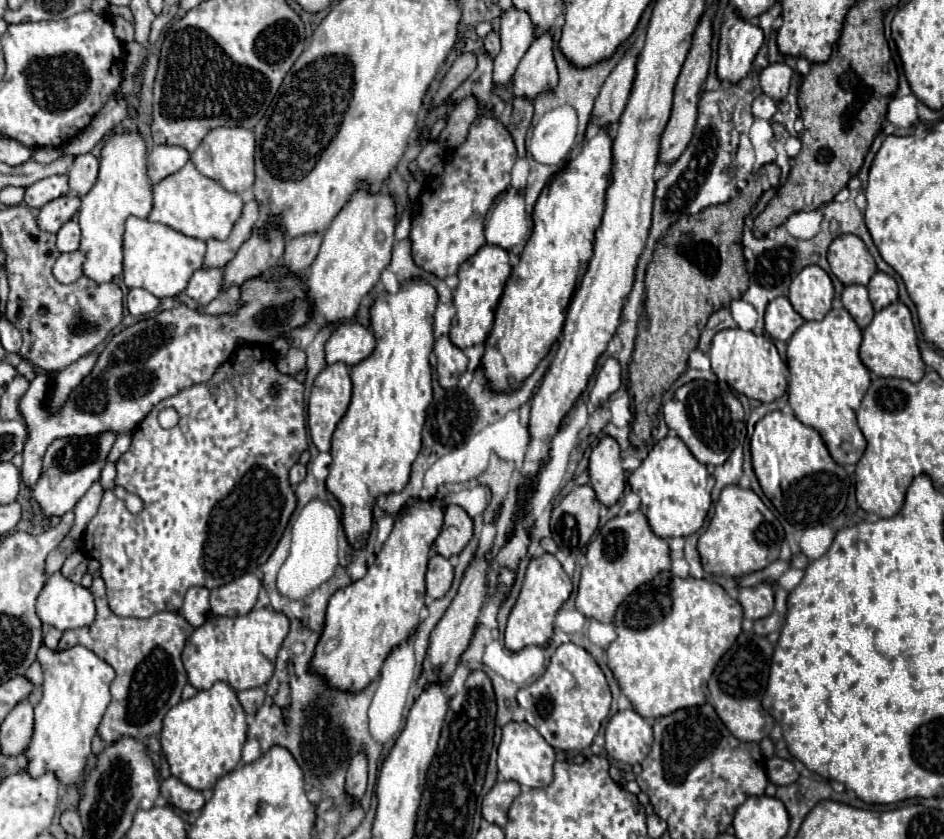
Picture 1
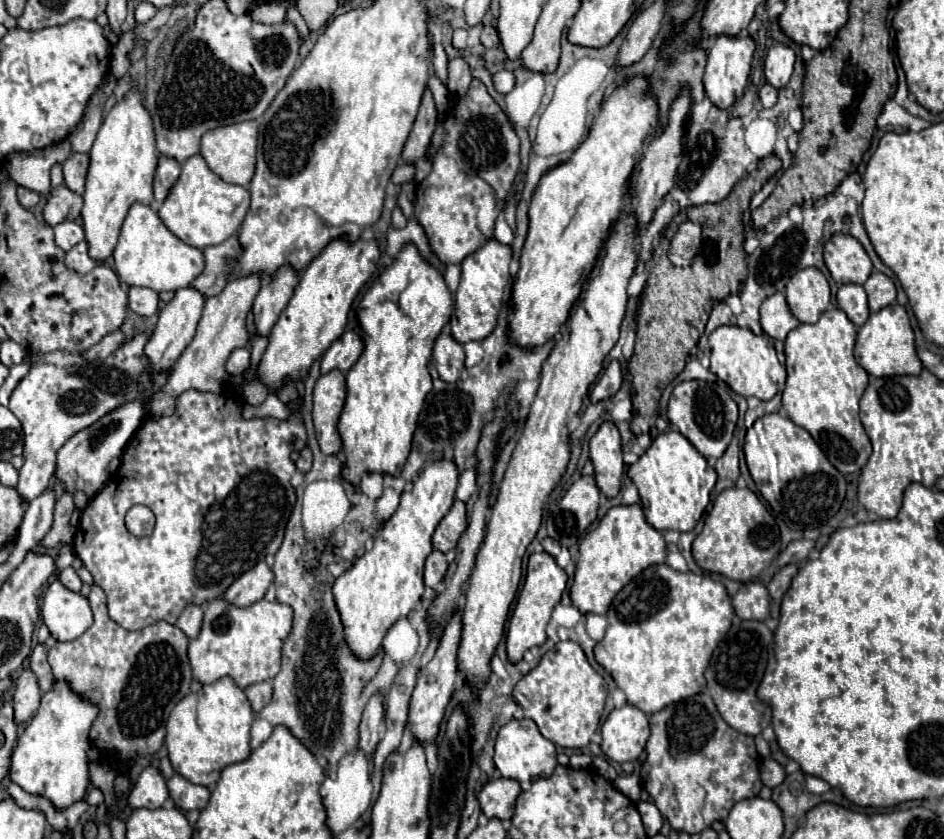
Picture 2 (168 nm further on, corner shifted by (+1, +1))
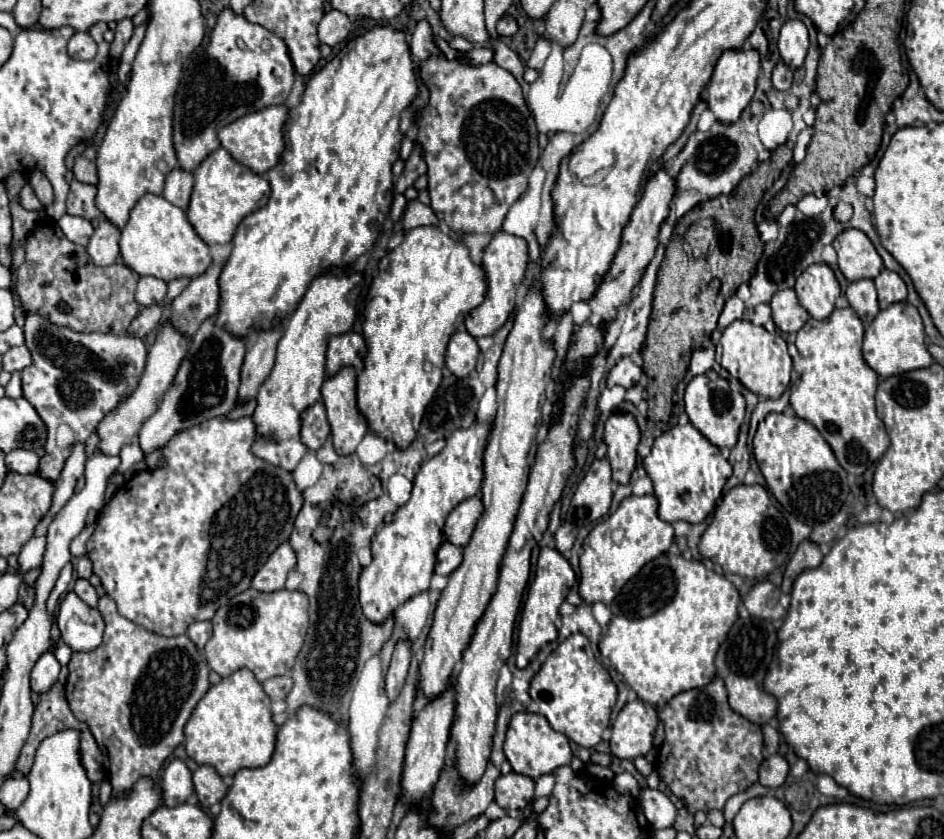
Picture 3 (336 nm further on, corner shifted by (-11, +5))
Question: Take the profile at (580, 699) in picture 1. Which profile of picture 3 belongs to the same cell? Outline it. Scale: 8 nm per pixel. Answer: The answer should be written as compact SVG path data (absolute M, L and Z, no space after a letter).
M575 633L545 659L539 673L531 681L529 695L555 731L565 733L577 745L591 749L601 741L601 733L609 725L611 711L617 701L617 687L607 669L595 659L589 639Z

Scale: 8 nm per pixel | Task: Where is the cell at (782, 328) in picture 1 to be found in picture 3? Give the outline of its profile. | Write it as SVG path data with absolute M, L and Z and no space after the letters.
M793 289L777 291L771 299L771 311L775 325L785 333L797 333L809 319L809 313L801 307Z

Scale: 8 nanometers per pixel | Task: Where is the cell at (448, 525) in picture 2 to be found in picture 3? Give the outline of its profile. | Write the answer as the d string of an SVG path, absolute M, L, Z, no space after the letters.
M469 497L465 501L461 501L447 517L443 533L447 537L447 541L451 541L453 545L465 547L473 535L473 529L477 525L477 519L483 513L483 503L479 497Z

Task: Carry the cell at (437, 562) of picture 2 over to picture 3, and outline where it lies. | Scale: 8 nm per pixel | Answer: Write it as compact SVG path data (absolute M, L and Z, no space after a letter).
M445 541L439 547L439 551L437 551L435 573L439 573L439 575L451 575L459 565L461 565L461 549L455 547L453 543Z

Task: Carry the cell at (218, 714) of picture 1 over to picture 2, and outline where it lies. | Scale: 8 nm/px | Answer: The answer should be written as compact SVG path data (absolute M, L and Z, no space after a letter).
M223 677L215 683L203 685L201 691L183 697L167 719L165 745L173 771L183 775L187 781L209 787L219 779L223 767L245 761L249 749L249 727L253 723L251 705L233 679Z

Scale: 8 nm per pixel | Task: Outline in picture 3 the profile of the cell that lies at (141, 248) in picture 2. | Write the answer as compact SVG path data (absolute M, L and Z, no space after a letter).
M145 193L131 209L129 221L121 231L119 249L123 263L139 275L151 275L163 281L179 277L197 277L211 265L209 245L195 233L187 215L161 195Z

